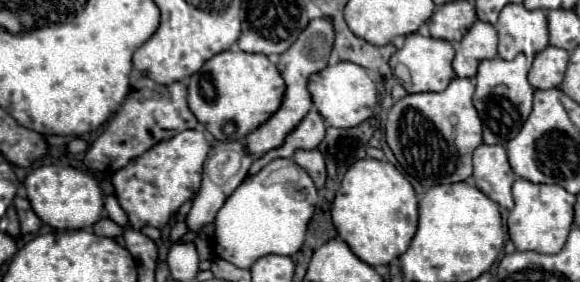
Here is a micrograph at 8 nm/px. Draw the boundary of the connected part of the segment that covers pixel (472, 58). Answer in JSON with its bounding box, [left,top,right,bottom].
[453,21,497,79]

